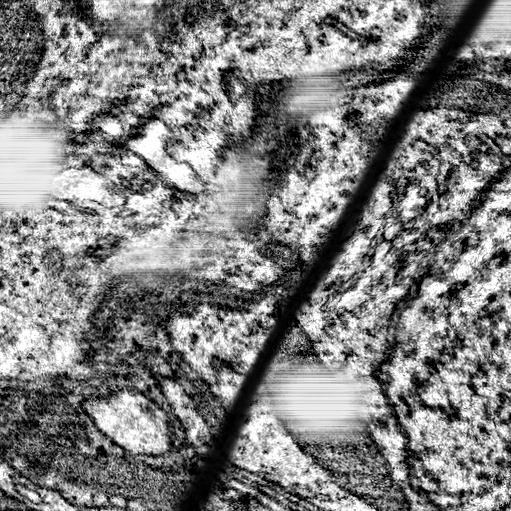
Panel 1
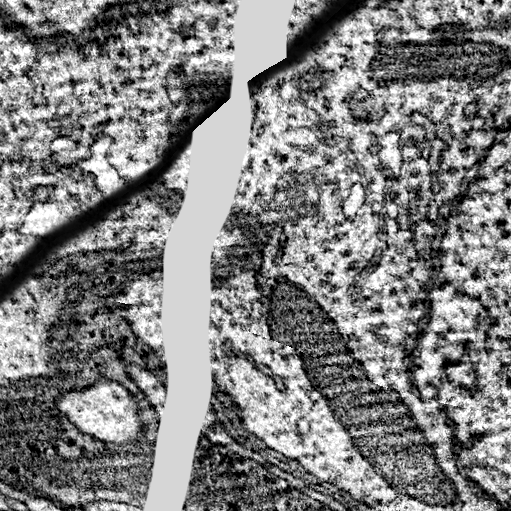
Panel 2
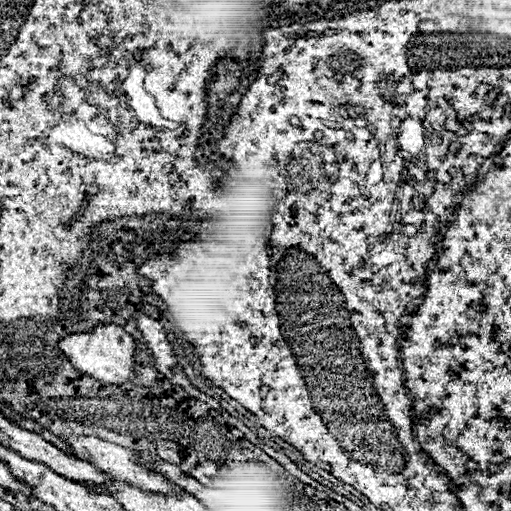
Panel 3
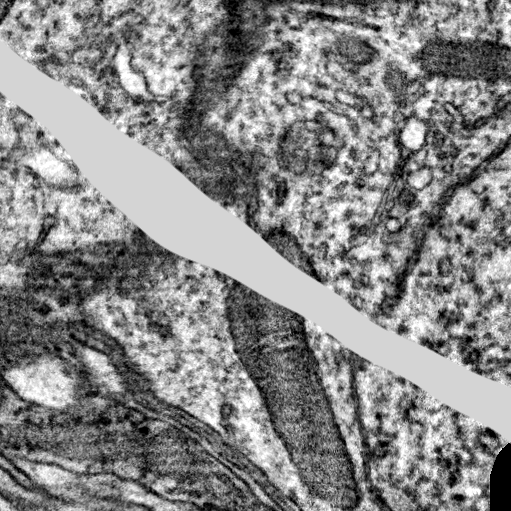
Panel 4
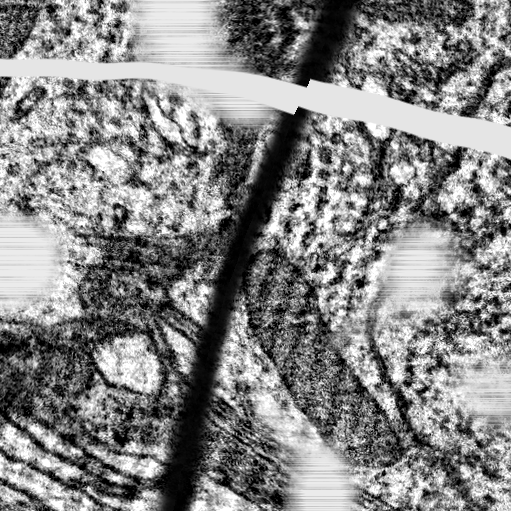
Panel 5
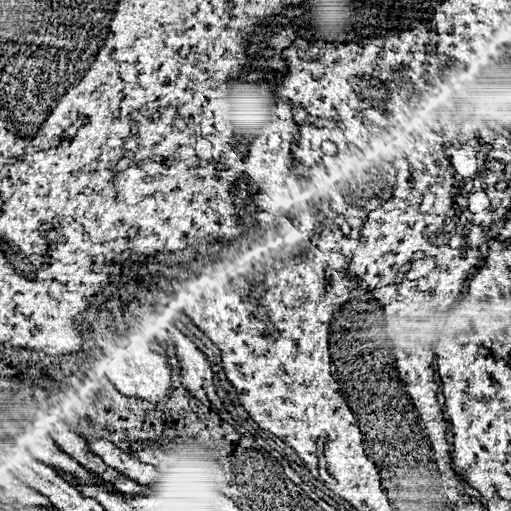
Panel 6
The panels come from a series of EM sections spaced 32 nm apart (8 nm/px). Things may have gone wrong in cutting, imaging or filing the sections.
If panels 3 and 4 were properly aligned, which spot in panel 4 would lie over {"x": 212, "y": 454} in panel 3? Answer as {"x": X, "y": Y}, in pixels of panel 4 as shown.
{"x": 173, "y": 467}

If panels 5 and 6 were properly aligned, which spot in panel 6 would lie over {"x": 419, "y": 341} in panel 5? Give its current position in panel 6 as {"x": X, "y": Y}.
{"x": 482, "y": 361}

